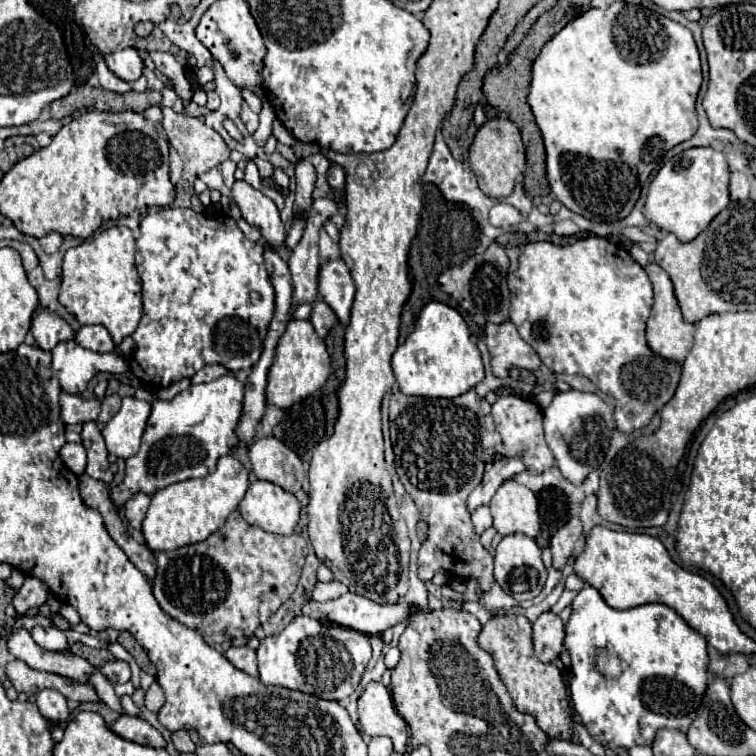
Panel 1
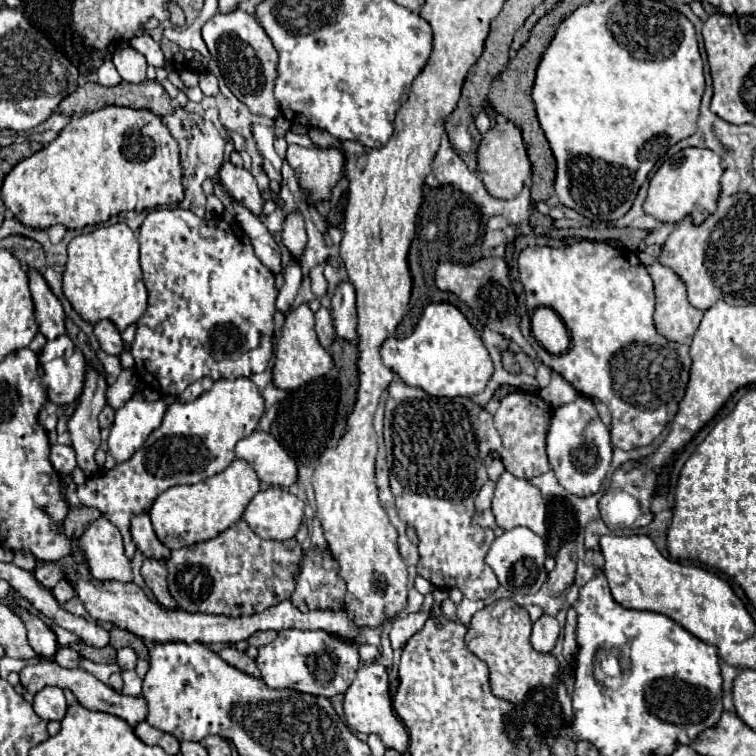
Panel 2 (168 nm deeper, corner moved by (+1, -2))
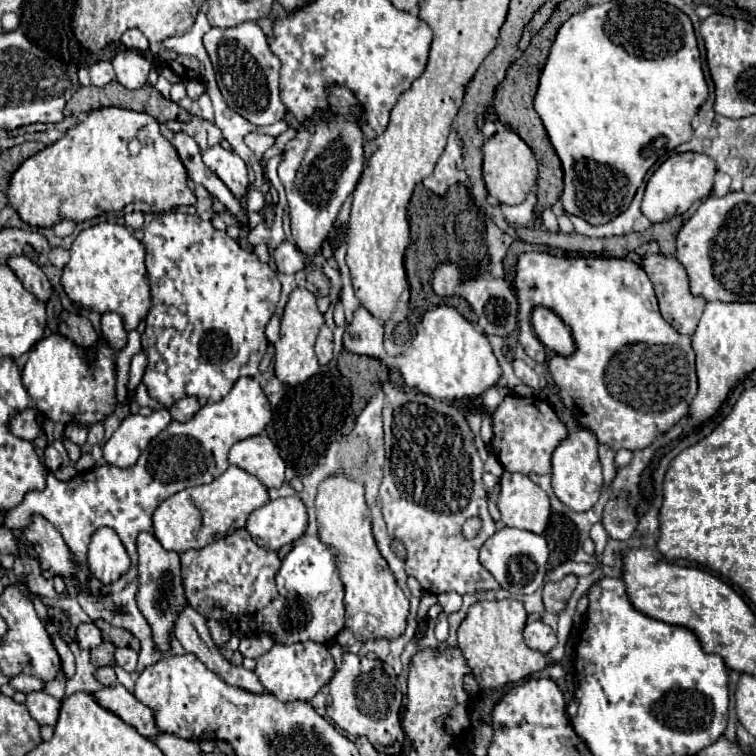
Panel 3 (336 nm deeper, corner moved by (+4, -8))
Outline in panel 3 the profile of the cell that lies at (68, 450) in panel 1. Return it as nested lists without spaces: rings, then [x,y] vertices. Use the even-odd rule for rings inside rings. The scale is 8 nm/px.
[[[48,444],[46,450],[44,450],[44,464],[46,464],[46,468],[48,468],[50,472],[56,472],[56,470],[60,468],[60,462],[62,462],[60,454],[56,452],[56,448],[54,448],[52,444]]]

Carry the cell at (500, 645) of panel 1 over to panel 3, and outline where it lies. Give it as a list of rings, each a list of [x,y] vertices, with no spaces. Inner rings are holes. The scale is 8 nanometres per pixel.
[[[480,600],[468,608],[466,618],[458,628],[458,648],[462,650],[472,674],[482,690],[496,690],[504,684],[518,682],[528,674],[546,668],[548,660],[542,652],[530,650],[524,644],[522,630],[526,626],[526,610],[520,600]]]

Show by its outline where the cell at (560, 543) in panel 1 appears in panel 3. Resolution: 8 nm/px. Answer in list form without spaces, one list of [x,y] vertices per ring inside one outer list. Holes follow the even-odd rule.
[[[568,574],[560,582],[548,582],[546,584],[546,588],[544,588],[544,606],[546,606],[548,612],[560,614],[566,608],[568,598],[572,596],[572,592],[576,588],[576,580],[578,578],[574,574]]]

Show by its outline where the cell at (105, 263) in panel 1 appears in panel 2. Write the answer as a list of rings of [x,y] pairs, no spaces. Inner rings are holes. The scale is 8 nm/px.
[[[113,224],[81,234],[69,242],[69,260],[63,274],[65,298],[91,324],[111,320],[119,332],[135,324],[147,308],[147,288],[139,268],[139,244],[127,224]]]

